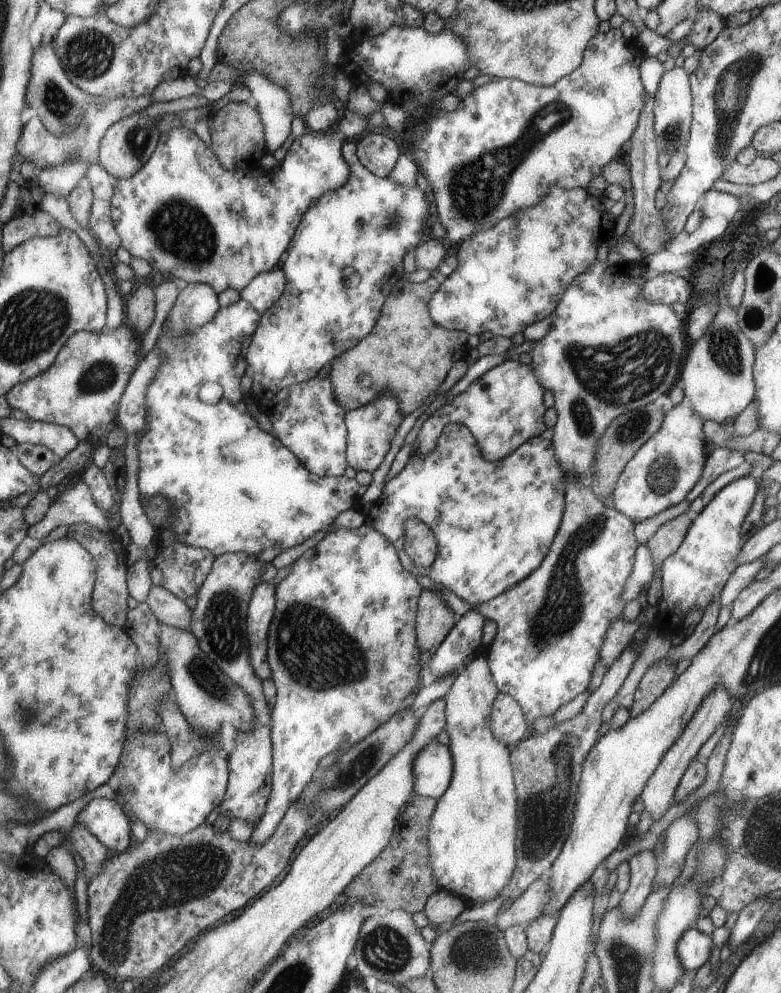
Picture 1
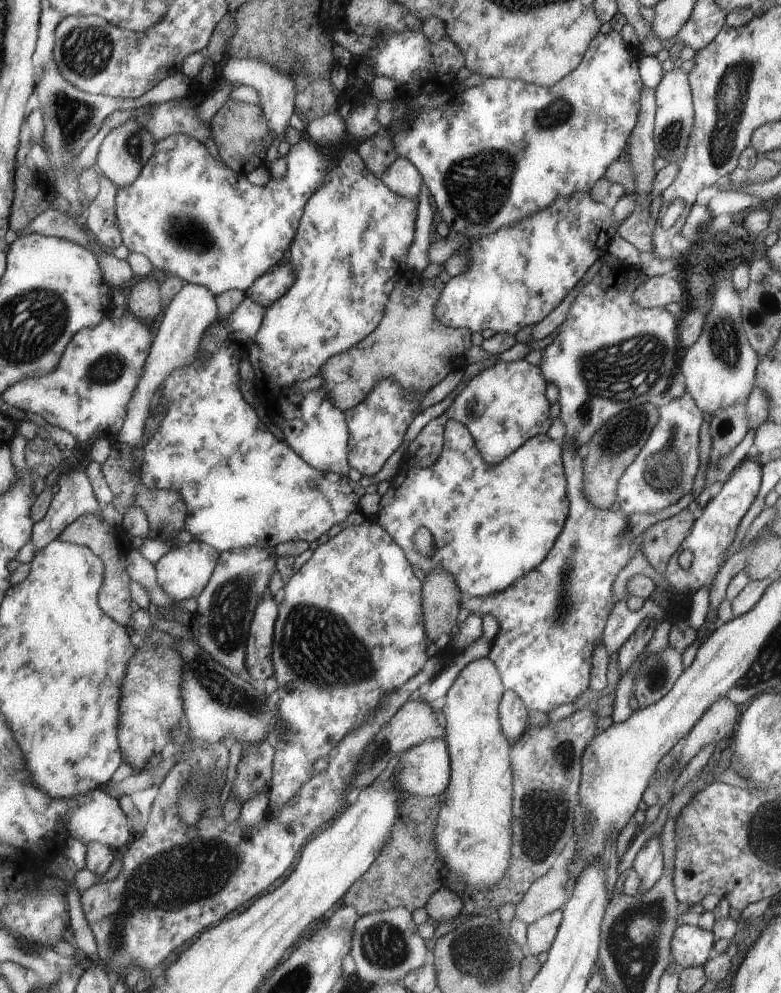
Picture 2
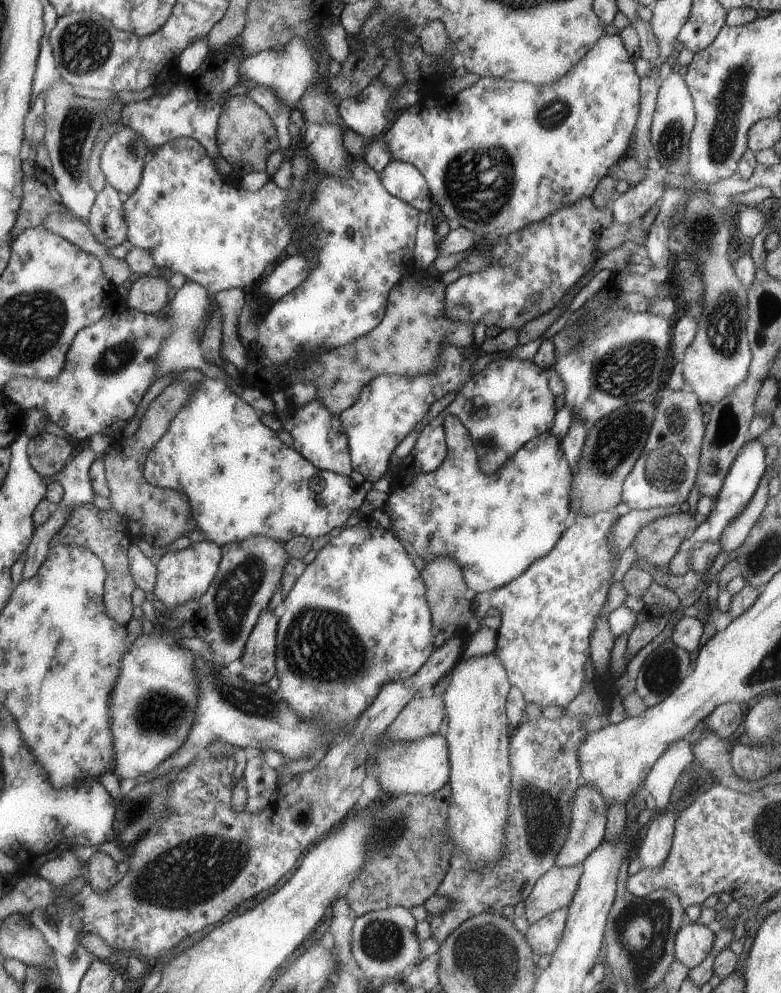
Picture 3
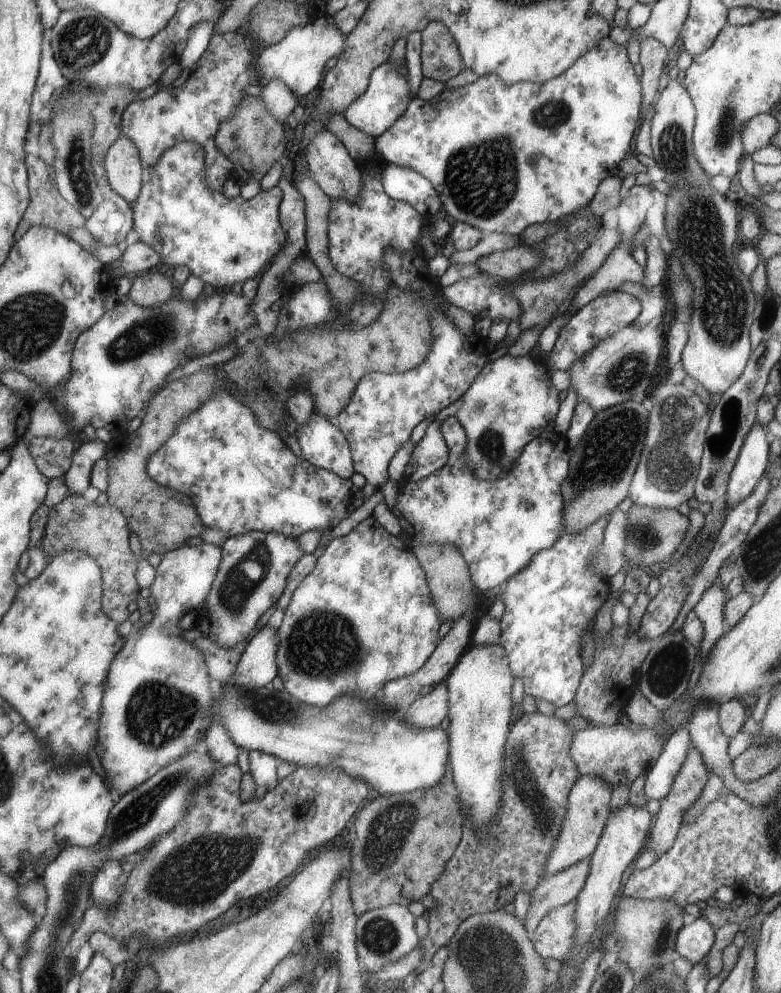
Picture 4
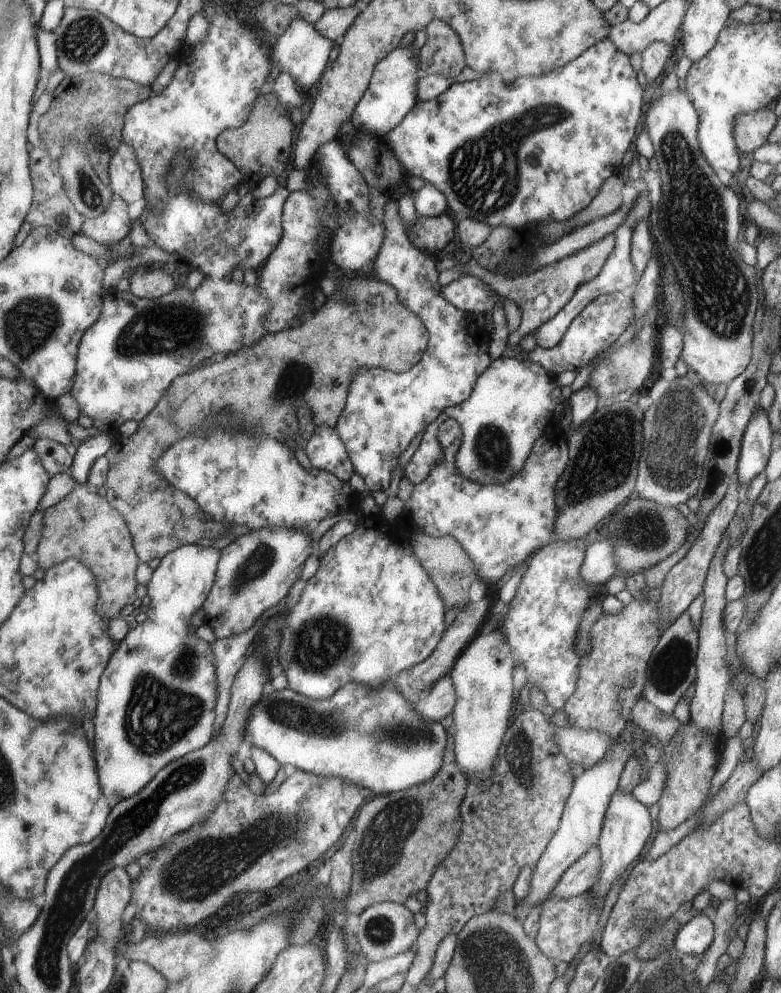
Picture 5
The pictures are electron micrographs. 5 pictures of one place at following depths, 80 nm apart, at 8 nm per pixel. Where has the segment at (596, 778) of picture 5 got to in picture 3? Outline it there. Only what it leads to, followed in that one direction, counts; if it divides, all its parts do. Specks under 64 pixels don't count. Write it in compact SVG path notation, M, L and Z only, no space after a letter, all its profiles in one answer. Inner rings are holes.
M582 781L572 802L572 816L568 838L561 848L555 866L569 867L583 860L605 838L607 800L593 786Z

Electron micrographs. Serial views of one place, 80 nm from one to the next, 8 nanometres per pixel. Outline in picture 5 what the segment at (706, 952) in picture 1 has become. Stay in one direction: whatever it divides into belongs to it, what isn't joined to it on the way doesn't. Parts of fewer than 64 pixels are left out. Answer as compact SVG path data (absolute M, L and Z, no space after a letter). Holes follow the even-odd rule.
M698 914L684 924L674 938L674 947L678 954L700 956L712 945L715 927L706 914Z

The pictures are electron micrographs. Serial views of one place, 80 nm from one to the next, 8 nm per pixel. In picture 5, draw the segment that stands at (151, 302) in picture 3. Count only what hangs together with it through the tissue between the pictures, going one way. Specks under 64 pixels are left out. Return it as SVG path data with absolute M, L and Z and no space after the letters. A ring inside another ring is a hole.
M160 266L139 269L129 278L129 292L137 298L156 300L172 293L172 290L177 287L175 281L174 276L164 272Z

